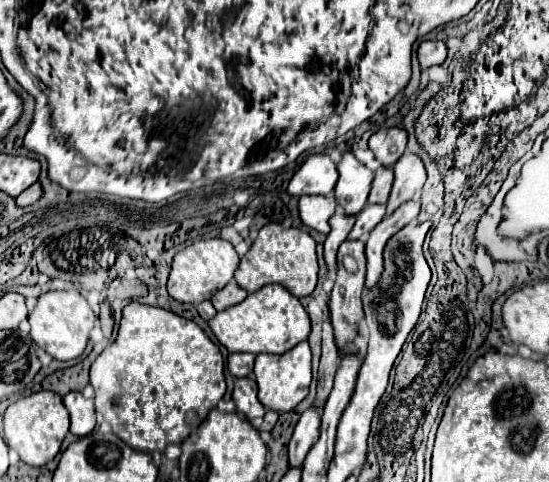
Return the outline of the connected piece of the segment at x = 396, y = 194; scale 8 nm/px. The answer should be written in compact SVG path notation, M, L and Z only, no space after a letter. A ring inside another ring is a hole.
M404 153L400 161L394 165L394 187L390 199L386 203L388 213L398 209L406 201L414 201L422 195L422 187L426 181L426 169L418 155Z

